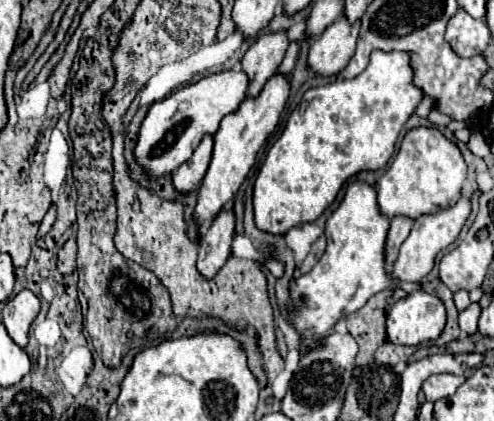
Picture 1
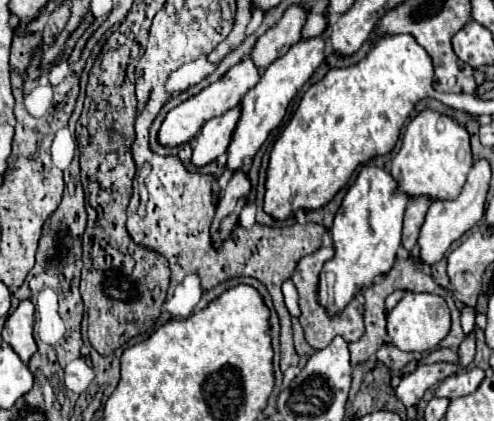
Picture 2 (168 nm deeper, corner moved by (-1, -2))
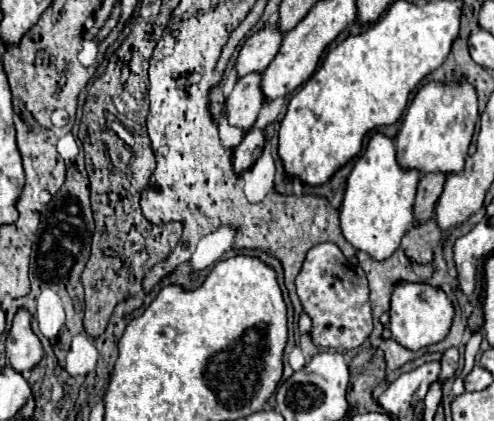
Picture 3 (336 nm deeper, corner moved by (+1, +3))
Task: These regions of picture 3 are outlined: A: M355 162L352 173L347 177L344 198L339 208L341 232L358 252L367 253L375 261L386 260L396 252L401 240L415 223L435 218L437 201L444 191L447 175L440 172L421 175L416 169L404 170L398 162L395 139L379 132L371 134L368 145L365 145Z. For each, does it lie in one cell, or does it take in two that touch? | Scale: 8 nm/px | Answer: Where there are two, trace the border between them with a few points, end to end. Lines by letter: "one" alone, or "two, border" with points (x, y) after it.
A: two, border (421, 175), (416, 185), (416, 194), (412, 208), (413, 217), (416, 222)

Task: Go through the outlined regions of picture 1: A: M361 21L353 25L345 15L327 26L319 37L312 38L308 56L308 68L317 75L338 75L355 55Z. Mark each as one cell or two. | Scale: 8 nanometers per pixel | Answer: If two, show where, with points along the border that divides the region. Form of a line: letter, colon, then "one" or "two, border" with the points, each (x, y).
A: one

